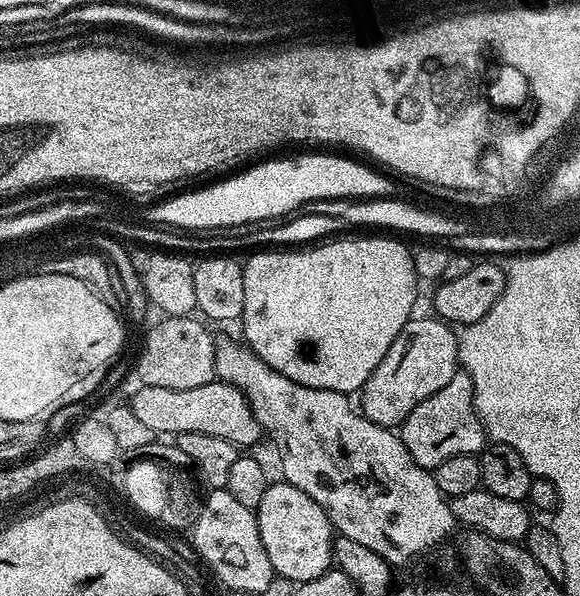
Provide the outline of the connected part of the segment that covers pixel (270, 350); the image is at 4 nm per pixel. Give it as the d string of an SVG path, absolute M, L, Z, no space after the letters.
M350 237L347 241L327 240L325 243L315 244L313 247L298 247L295 253L254 253L250 258L245 258L242 270L244 271L244 311L240 318L242 333L245 344L254 352L272 371L280 371L280 375L286 375L296 383L304 387L316 387L317 389L327 389L347 395L354 395L361 390L362 386L380 367L380 359L388 355L388 347L400 335L400 331L410 321L415 312L414 300L418 297L418 285L420 278L415 272L414 257L411 250L408 251L398 241L393 241L390 237Z

